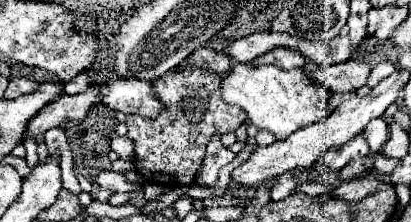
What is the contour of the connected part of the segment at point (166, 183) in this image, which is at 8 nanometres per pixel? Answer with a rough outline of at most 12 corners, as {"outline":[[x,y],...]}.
{"outline":[[170,69],[154,119],[126,115],[146,183],[192,185],[210,137],[246,121],[222,77]]}

